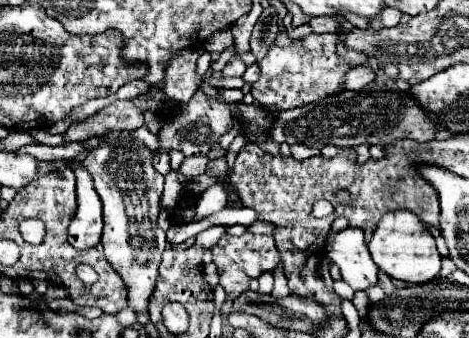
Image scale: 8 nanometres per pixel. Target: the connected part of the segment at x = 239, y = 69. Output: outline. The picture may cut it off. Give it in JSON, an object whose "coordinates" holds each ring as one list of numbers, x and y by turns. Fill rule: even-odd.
{"coordinates":[[233,56,227,64,225,64,225,68,223,68,223,76,243,76,243,72,245,72,245,64,243,64,243,60,239,58,239,56]]}

